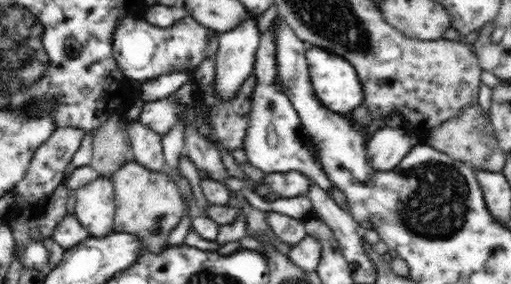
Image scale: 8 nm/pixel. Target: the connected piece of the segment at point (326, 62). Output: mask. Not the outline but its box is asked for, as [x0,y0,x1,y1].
[306,46,363,115]

